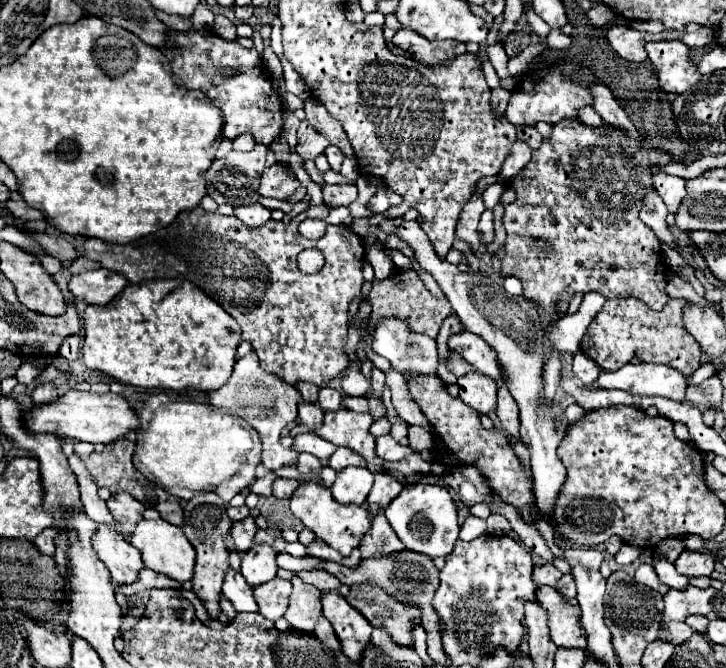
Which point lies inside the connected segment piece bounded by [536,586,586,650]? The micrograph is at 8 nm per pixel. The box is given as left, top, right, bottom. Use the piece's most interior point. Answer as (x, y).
(566, 631)

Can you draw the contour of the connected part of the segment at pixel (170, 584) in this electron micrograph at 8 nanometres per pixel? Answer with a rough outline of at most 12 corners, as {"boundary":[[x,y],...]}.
{"boundary":[[150,568],[140,572],[140,580],[118,586],[126,596],[150,588],[182,588]]}

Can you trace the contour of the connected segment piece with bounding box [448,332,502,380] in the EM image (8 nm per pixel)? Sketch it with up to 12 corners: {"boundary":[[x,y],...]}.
{"boundary":[[470,332],[452,334],[448,348],[478,372],[502,378],[496,352]]}

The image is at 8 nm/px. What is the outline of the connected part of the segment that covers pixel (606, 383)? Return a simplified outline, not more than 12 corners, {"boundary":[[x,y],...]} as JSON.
{"boundary":[[662,364],[602,372],[596,386],[682,402],[688,378]]}

